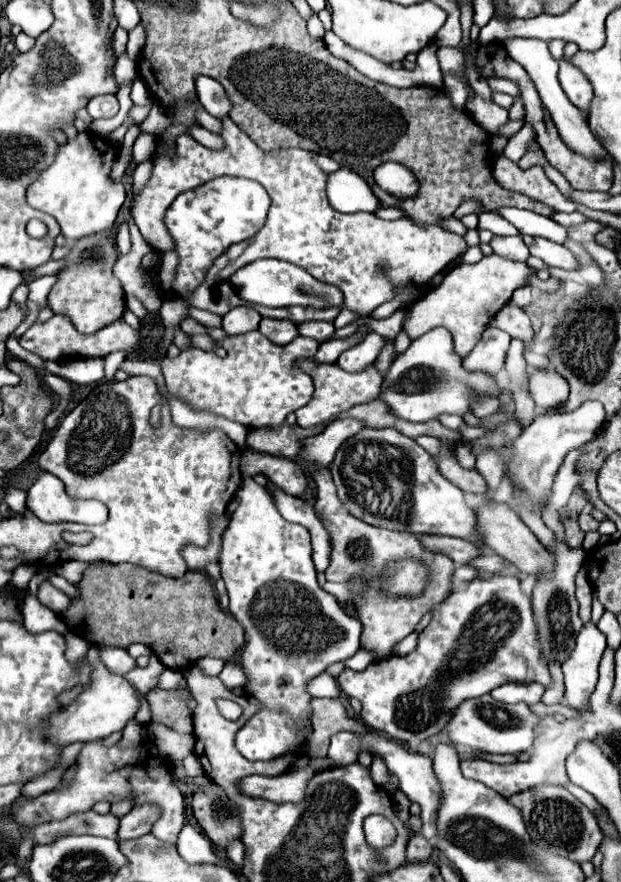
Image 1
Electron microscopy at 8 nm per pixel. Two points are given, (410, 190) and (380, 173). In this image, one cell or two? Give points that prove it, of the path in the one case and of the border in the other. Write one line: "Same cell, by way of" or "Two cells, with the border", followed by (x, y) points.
Same cell, by way of (395, 179)

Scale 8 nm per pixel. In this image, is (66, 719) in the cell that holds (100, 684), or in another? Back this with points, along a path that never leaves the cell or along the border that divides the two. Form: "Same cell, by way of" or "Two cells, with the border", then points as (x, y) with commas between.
Same cell, by way of (77, 717)

